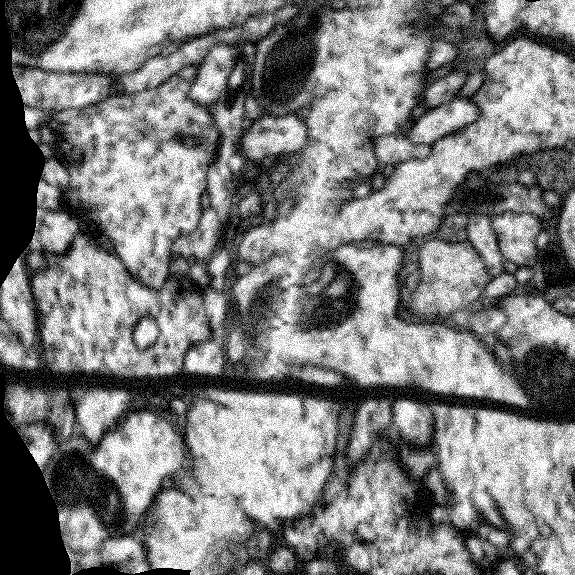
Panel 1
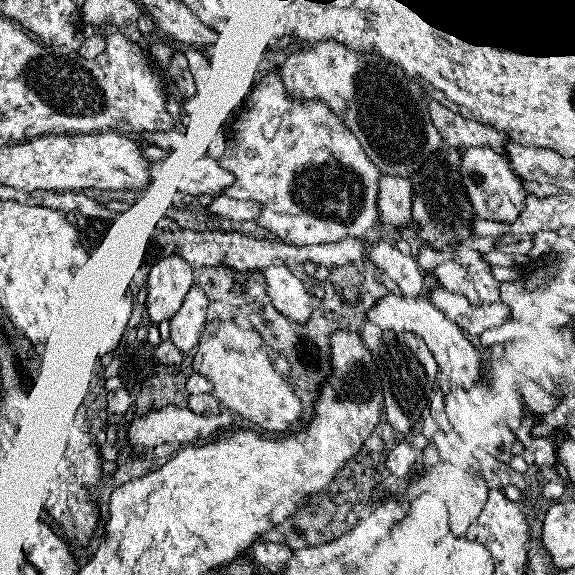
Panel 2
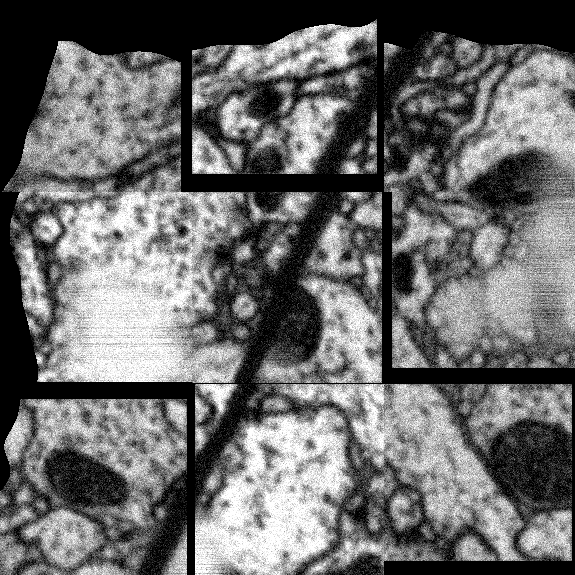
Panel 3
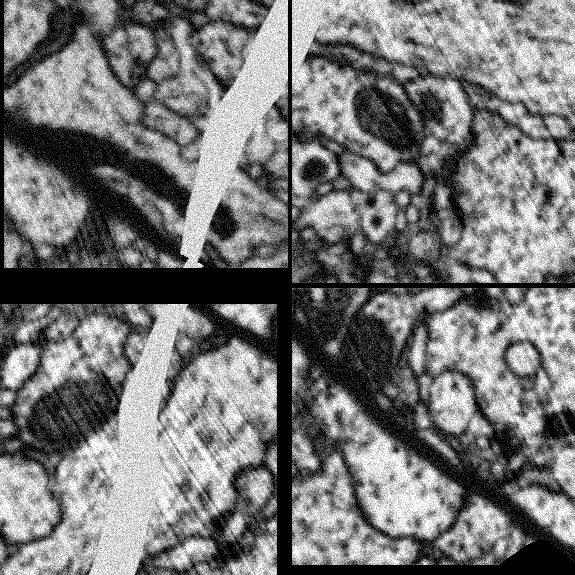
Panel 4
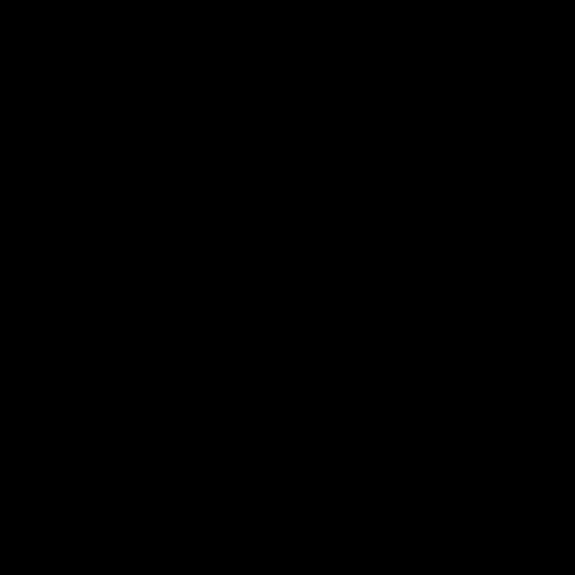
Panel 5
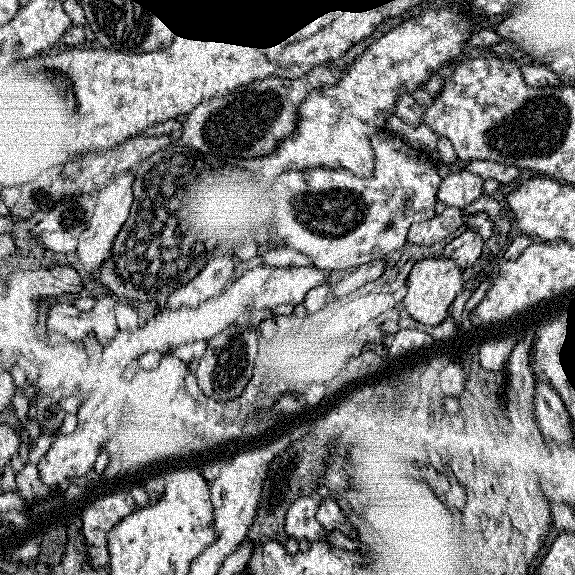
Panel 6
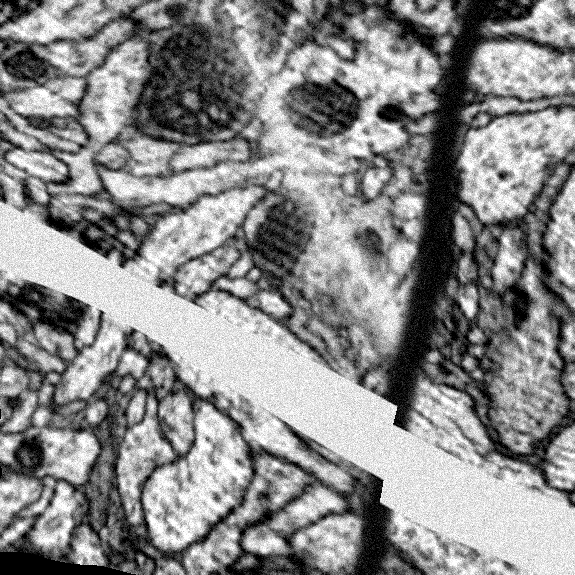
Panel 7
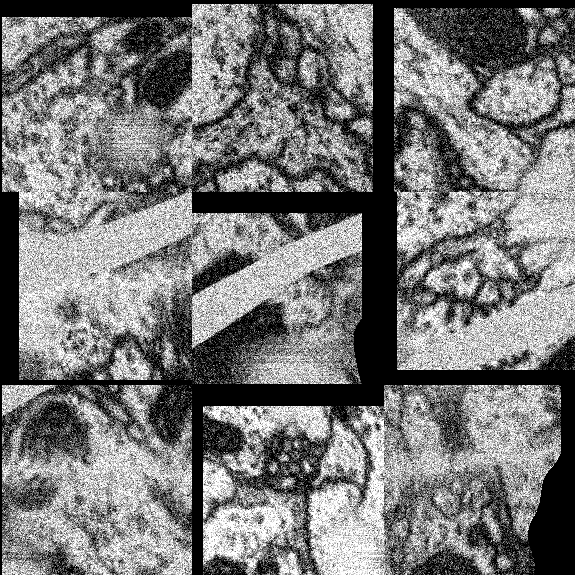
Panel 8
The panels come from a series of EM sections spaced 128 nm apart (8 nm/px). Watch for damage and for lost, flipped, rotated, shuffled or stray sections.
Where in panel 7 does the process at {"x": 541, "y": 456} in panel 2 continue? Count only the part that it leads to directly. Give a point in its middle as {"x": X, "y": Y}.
{"x": 130, "y": 362}

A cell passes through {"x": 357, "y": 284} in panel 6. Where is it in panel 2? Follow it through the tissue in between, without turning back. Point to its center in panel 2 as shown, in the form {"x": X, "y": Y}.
{"x": 288, "y": 293}

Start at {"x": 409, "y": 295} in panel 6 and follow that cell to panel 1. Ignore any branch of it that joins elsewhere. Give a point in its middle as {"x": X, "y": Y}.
{"x": 515, "y": 231}

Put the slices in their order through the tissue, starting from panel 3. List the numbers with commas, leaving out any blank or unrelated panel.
3, 8, 4, 1, 2, 7, 6

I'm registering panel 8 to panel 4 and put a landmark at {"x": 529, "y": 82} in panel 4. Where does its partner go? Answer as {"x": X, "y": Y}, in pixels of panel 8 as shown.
{"x": 17, "y": 33}

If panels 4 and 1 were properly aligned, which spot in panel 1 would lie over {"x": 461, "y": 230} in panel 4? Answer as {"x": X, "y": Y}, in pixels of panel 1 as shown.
{"x": 207, "y": 195}

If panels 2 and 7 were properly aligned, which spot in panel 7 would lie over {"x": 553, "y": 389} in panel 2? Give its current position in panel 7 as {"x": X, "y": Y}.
{"x": 76, "y": 324}

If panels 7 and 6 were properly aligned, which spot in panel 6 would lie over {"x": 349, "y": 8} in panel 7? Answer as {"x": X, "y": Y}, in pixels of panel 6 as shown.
{"x": 340, "y": 114}

